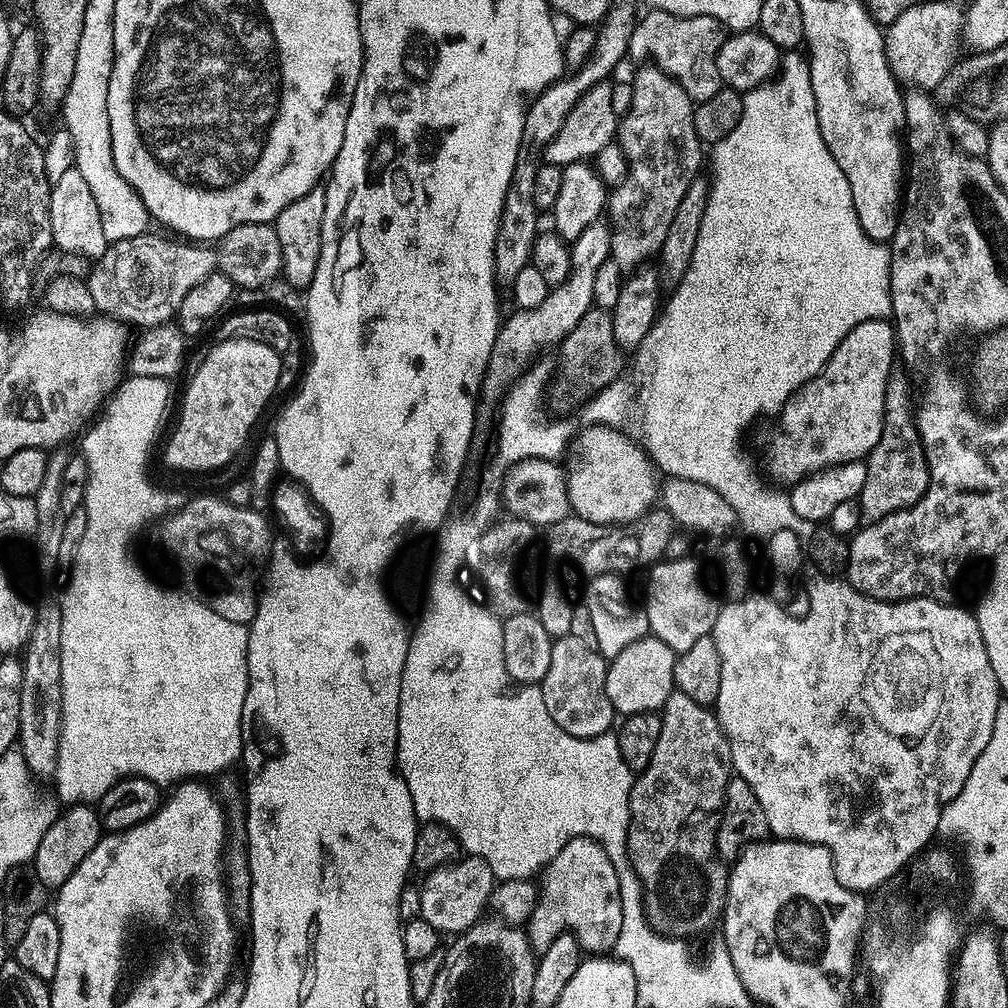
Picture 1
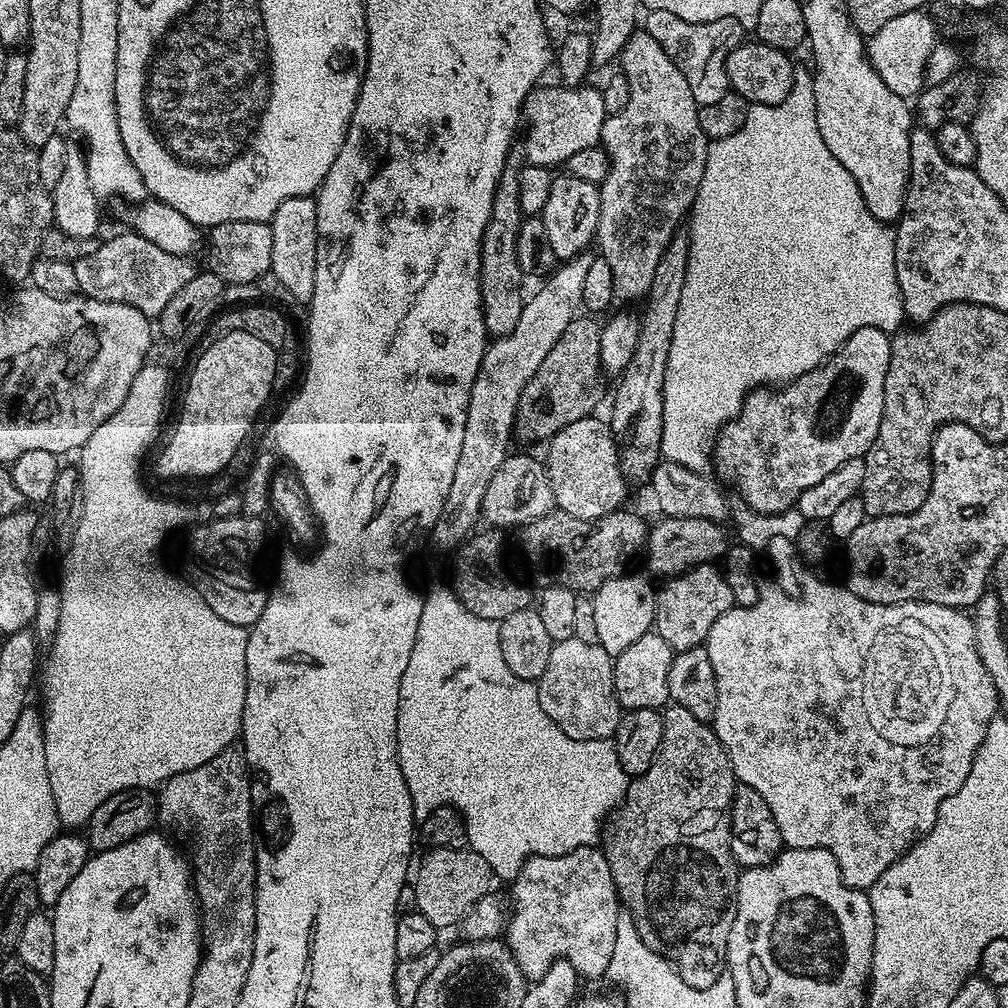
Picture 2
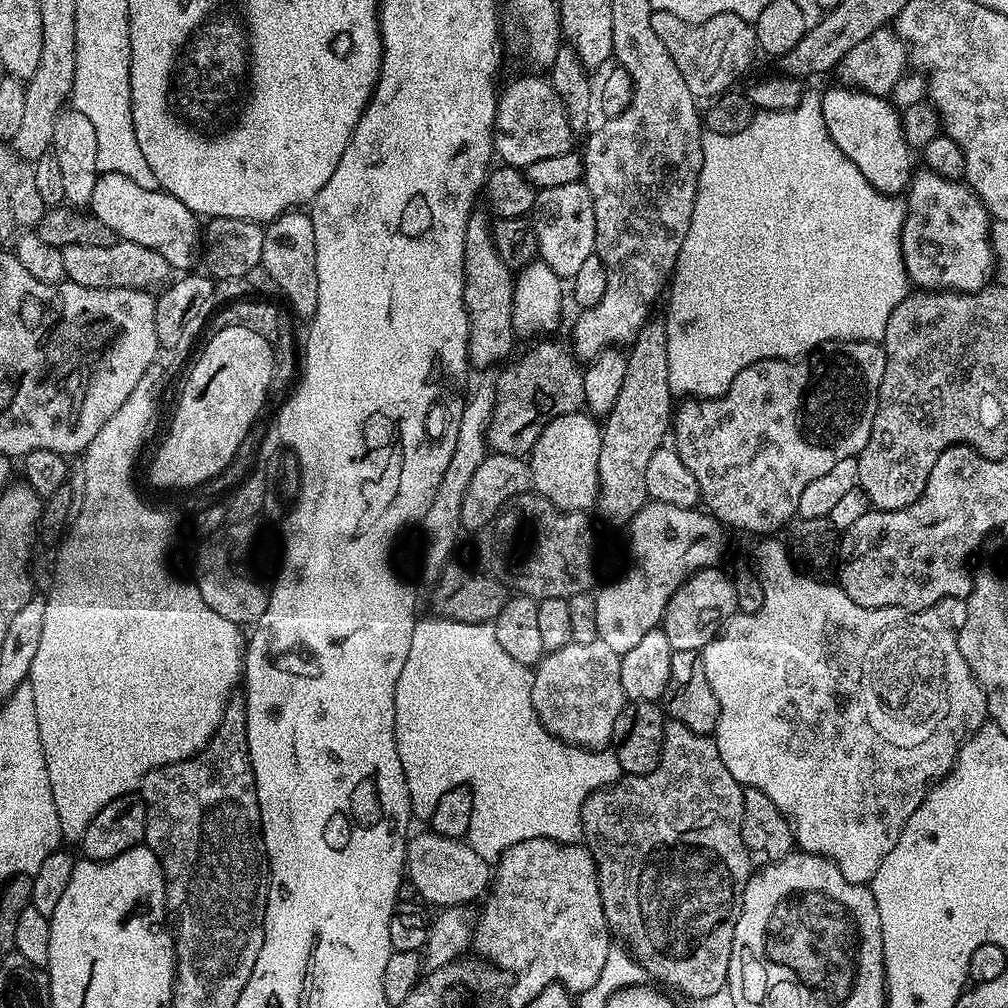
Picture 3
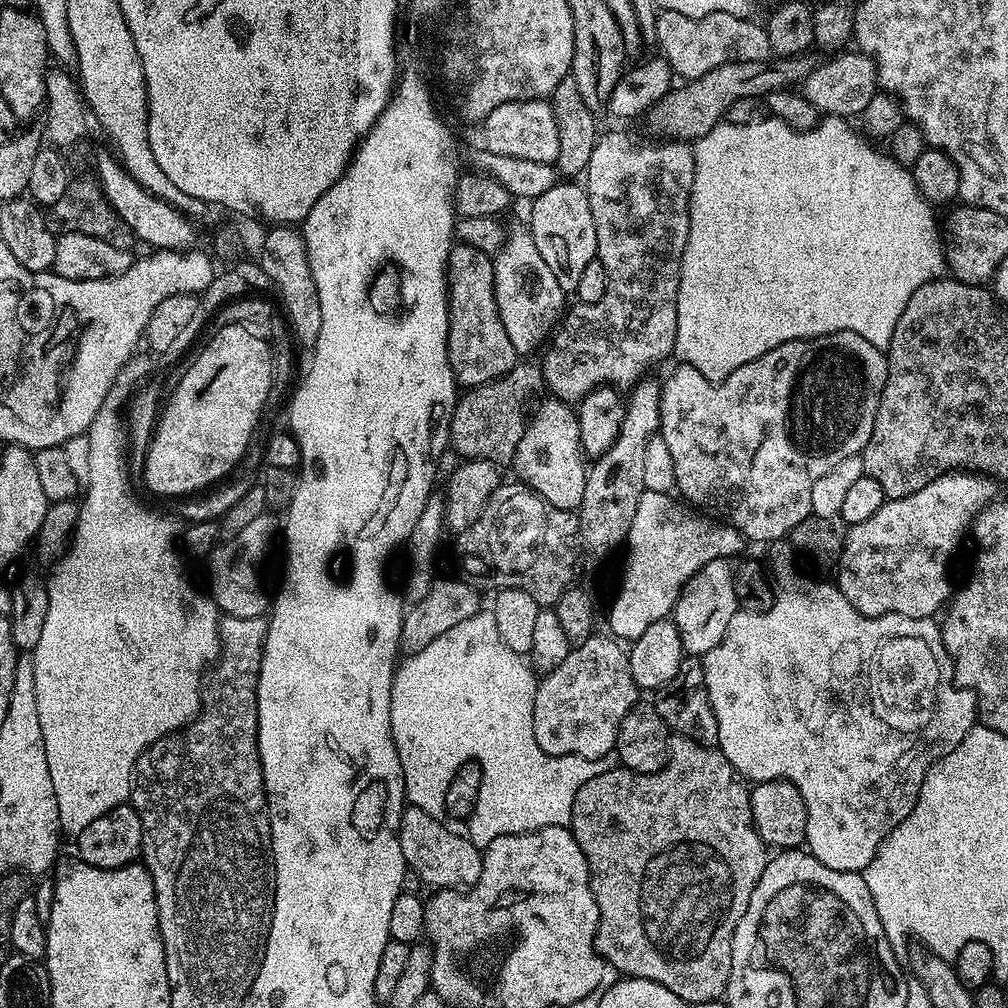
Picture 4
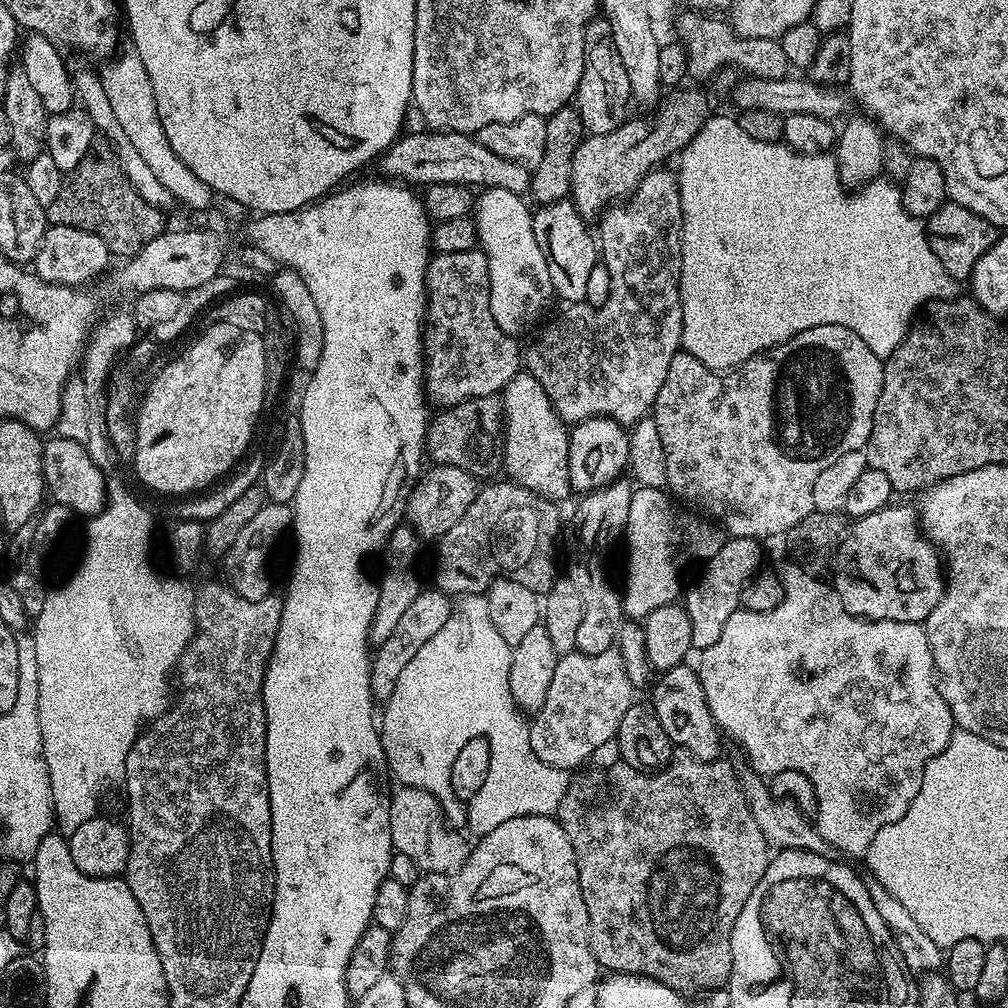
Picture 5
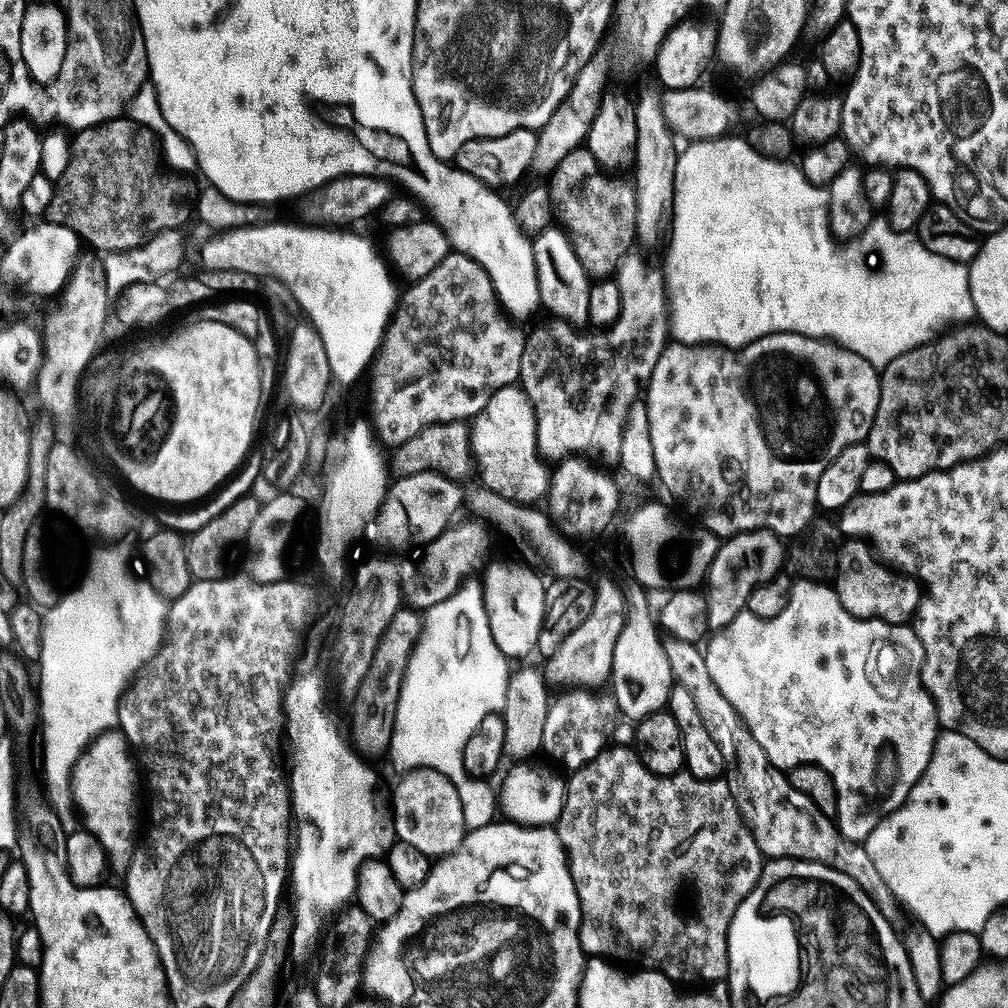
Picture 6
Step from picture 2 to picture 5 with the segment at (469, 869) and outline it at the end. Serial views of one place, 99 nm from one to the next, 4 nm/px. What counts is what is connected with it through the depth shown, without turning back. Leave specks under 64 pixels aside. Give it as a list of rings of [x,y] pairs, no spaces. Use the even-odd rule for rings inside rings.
[[[397,787],[397,792],[391,793],[390,802],[390,834],[392,835],[392,847],[397,852],[406,854],[406,858],[414,858],[414,862],[421,873],[430,872],[457,872],[468,861],[470,844],[463,840],[461,833],[451,827],[445,820],[443,806],[437,793],[427,792],[424,788]]]

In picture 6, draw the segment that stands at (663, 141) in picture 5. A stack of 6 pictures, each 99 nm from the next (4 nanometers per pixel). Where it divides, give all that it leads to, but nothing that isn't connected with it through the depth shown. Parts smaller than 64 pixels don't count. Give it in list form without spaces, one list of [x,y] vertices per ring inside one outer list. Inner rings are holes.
[[[587,147],[575,148],[558,166],[550,173],[552,184],[547,185],[548,192],[552,195],[552,207],[559,227],[567,232],[572,239],[574,250],[582,262],[582,266],[592,278],[608,278],[616,271],[622,258],[629,255],[632,240],[636,235],[636,190],[631,183],[615,184],[607,180],[605,173],[596,160],[596,156],[588,152]]]

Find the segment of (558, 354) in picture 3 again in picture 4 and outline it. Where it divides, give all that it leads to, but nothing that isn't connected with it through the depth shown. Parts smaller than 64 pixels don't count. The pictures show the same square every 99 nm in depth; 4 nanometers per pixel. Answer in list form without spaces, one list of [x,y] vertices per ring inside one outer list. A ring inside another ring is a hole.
[[[521,361],[506,375],[490,383],[479,383],[465,395],[463,393],[451,416],[449,443],[453,453],[456,452],[464,460],[490,461],[497,466],[509,465],[530,419],[532,406],[529,404],[540,390],[543,391],[544,385],[543,369],[537,363],[534,365]]]

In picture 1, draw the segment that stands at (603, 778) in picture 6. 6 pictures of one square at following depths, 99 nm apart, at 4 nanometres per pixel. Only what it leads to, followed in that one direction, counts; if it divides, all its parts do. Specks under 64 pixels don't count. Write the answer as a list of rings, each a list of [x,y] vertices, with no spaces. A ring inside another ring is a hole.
[[[673,690],[670,698],[666,698],[663,709],[660,712],[662,722],[662,734],[658,734],[658,742],[654,745],[654,758],[650,758],[650,766],[645,772],[639,773],[633,779],[630,790],[630,826],[628,827],[628,853],[632,859],[632,868],[638,874],[644,884],[646,891],[646,907],[651,923],[659,931],[665,934],[673,934],[678,938],[689,938],[695,932],[708,928],[712,923],[719,921],[724,915],[724,903],[728,897],[728,874],[729,869],[725,861],[716,855],[716,831],[720,825],[720,813],[724,807],[724,791],[728,781],[734,775],[732,766],[732,755],[730,754],[730,742],[720,725],[720,719],[716,717],[715,711],[707,704],[694,702],[694,698]]]

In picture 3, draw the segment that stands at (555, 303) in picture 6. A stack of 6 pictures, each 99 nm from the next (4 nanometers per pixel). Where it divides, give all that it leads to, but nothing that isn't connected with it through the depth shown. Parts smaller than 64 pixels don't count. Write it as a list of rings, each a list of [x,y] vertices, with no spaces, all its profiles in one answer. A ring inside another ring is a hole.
[[[584,183],[539,189],[536,193],[536,207],[532,209],[530,219],[533,228],[536,229],[538,246],[540,247],[539,259],[548,264],[550,270],[554,270],[554,274],[558,274],[561,278],[571,278],[574,274],[578,274],[582,262],[586,262],[586,258],[590,258],[595,253],[596,219],[594,218],[594,198]]]

